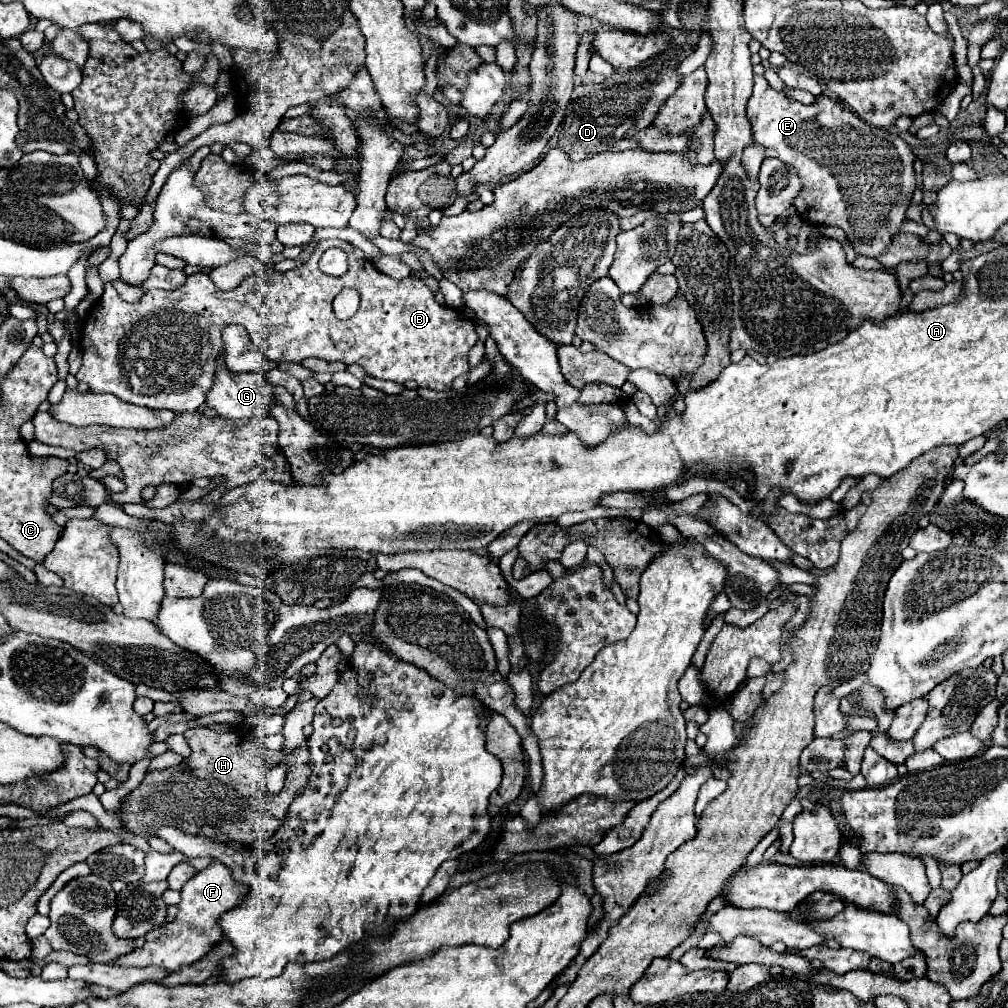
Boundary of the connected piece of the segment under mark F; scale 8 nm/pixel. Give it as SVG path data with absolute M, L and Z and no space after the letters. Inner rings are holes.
M212 861L206 869L194 873L194 877L184 883L182 901L178 903L178 915L170 925L166 925L168 931L160 939L146 943L142 947L142 951L138 949L128 955L122 955L114 963L118 967L162 967L168 973L174 973L174 971L198 961L222 937L218 917L222 913L234 909L244 899L246 891L248 889L244 885L240 885L232 879L232 873L226 865L222 865L220 861Z

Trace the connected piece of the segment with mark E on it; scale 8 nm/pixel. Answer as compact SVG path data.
M754 75L754 93L748 101L748 117L754 141L766 147L766 157L776 157L798 171L802 179L802 191L794 199L794 207L806 223L814 227L840 227L846 233L850 245L854 245L854 251L868 253L866 257L876 259L888 251L892 237L898 235L902 223L906 221L906 211L916 189L912 167L914 153L910 145L900 139L900 135L892 135L888 129L866 125L866 121L824 93L818 95L812 105L792 101L782 91L772 89L762 75Z

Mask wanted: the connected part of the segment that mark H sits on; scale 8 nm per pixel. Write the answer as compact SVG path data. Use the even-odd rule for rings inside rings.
M196 727L188 729L188 743L192 749L190 761L184 759L182 765L176 767L146 771L142 785L138 785L138 789L134 789L134 793L122 801L122 811L118 811L124 829L146 837L152 849L160 853L175 851L163 839L154 837L154 829L166 825L222 845L254 845L262 839L270 839L284 825L294 797L308 785L310 751L298 747L294 753L286 753L286 765L290 765L290 769L286 771L286 785L282 793L272 795L262 789L266 769L272 769L282 759L282 733L264 737L264 733L254 729L240 735L240 729L218 733L206 727ZM262 739L264 745L270 745L270 749L276 751L264 747Z

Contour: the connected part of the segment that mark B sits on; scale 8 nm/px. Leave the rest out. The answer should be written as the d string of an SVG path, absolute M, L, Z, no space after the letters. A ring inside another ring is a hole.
M324 239L300 269L286 273L267 270L258 275L250 275L232 291L218 291L208 275L196 273L190 275L186 283L174 291L152 289L146 291L138 303L126 303L120 299L114 285L104 281L104 295L92 307L80 329L80 347L84 357L76 379L84 381L92 393L112 393L132 405L192 413L204 403L206 393L214 383L218 359L226 351L222 329L230 323L242 325L250 333L254 345L272 363L302 363L306 357L318 357L330 363L342 361L346 365L358 363L370 377L396 383L412 379L418 383L418 387L436 391L448 391L452 387L452 381L468 371L468 351L478 341L474 323L460 311L438 305L432 291L422 283L422 279L410 275L402 281L396 281L380 273L368 259L358 259L350 243L340 239ZM330 247L340 247L348 255L348 271L342 277L330 277L319 268L322 253ZM278 277L284 279L284 285L274 285L274 279ZM344 287L356 287L362 297L358 313L348 321L336 319L332 311L332 299Z

